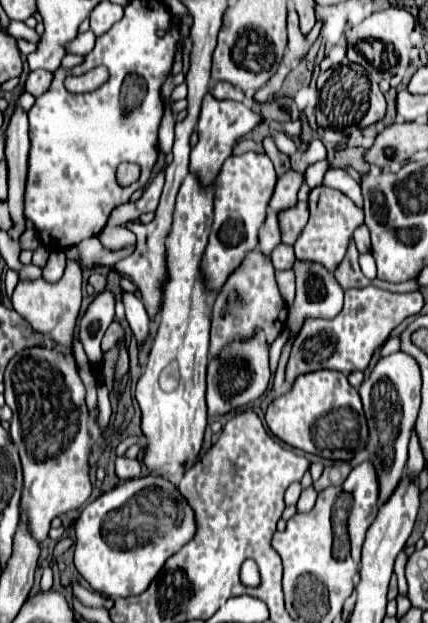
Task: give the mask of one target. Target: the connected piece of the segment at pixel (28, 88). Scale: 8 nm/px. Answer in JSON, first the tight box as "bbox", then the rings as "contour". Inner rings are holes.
{"bbox":[25,70,53,98],"contour":[[[35,70],[29,74],[27,82],[25,82],[25,92],[33,94],[35,98],[41,96],[43,92],[47,92],[47,86],[51,84],[53,80],[53,74],[51,72],[45,72],[45,70]]]}

